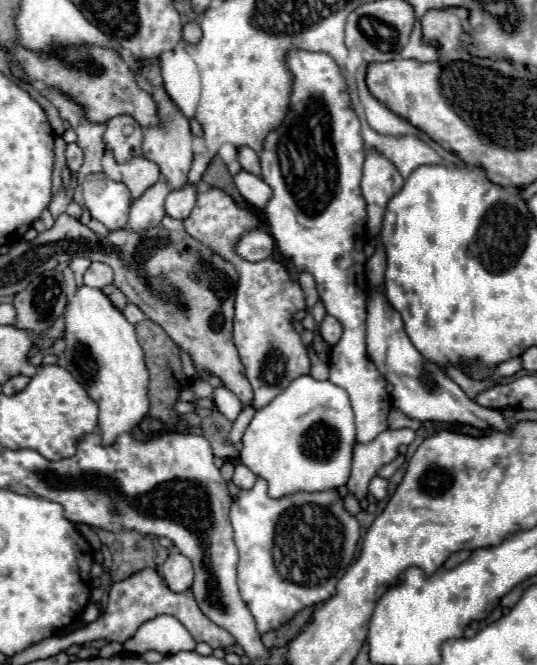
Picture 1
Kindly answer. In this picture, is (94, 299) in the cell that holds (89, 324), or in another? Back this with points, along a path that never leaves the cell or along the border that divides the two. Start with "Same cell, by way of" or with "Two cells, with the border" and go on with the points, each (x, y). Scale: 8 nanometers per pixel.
Same cell, by way of (91, 312)

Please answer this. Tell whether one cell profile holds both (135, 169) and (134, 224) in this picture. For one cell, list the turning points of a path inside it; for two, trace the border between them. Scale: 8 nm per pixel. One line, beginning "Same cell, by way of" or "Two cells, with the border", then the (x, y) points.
Two cells, with the border (131, 203), (139, 200), (140, 196), (143, 196), (144, 192), (148, 191), (148, 188), (154, 186), (161, 179)

